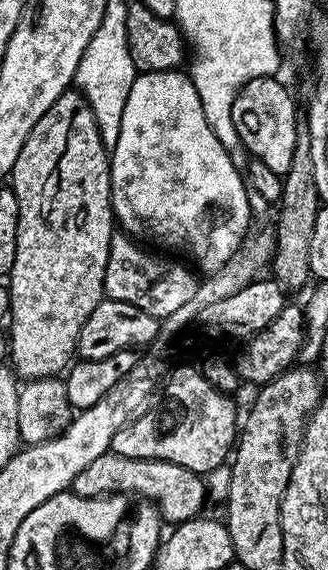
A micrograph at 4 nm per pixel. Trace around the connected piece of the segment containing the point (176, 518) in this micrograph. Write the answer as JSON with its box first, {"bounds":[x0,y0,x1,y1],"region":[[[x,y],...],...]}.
{"bounds":[73,450,205,526],"region":[[[112,450],[99,454],[87,470],[75,478],[73,491],[79,498],[112,496],[114,494],[132,494],[140,499],[150,501],[157,506],[162,521],[176,526],[185,520],[202,515],[205,504],[205,484],[198,473],[187,470],[175,462],[156,460],[155,458],[123,458]]]}

